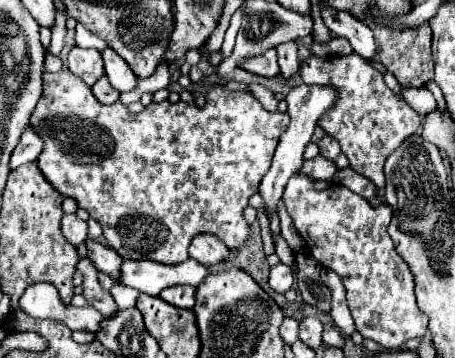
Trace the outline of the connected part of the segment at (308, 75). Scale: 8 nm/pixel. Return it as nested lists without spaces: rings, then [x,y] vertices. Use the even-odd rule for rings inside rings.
[[[357,54],[349,56],[327,56],[317,58],[309,56],[301,62],[301,80],[303,84],[319,84],[319,86],[335,86],[337,100],[333,110],[327,110],[317,126],[325,130],[325,134],[333,136],[341,152],[347,156],[349,166],[369,178],[375,186],[383,186],[383,164],[391,152],[395,152],[405,138],[417,132],[421,124],[421,116],[403,100],[399,100],[383,82],[383,76],[371,68],[369,62],[361,60]]]

